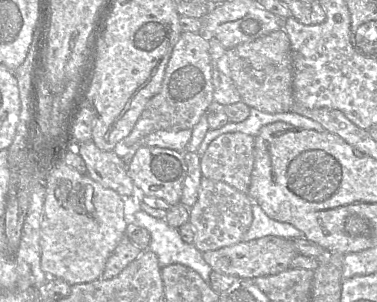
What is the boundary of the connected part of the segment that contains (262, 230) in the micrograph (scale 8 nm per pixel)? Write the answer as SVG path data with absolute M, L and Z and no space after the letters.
M258 205L252 206L253 220L250 228L244 235L243 241L254 240L264 236L283 238L305 238L302 231L289 223L279 222L270 218Z

